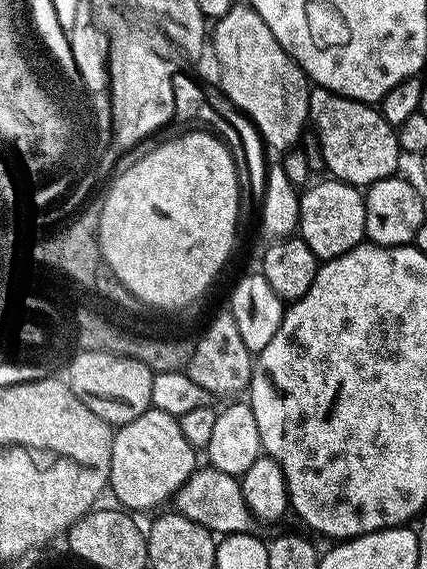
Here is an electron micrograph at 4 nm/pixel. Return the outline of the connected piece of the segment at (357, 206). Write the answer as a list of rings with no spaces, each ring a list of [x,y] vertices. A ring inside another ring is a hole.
[[[324,179],[318,184],[310,183],[299,196],[299,235],[307,242],[307,246],[311,246],[321,262],[347,254],[347,250],[366,239],[365,198],[362,189],[356,184],[344,184],[341,180]]]

